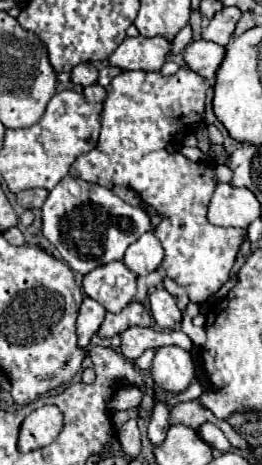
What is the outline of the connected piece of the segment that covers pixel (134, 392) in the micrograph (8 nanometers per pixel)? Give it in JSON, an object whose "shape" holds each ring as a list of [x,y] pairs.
{"shape":[[[137,386],[123,388],[115,394],[109,410],[117,412],[117,410],[127,410],[127,408],[137,408],[141,404],[141,398],[143,398],[143,392]]]}

